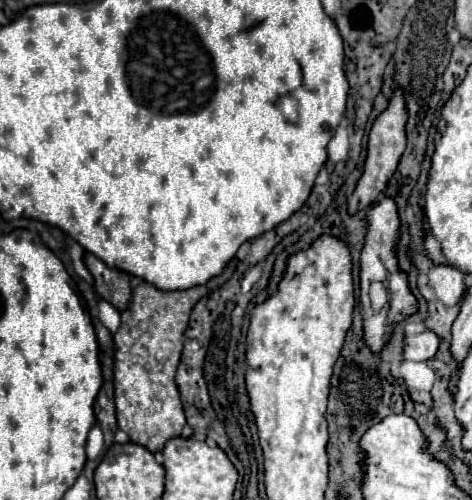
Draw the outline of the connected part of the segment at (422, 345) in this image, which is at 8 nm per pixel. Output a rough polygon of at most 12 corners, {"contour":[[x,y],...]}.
{"contour":[[431,331],[403,337],[405,361],[427,361],[439,339]]}

